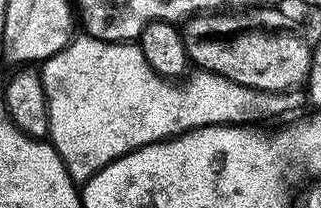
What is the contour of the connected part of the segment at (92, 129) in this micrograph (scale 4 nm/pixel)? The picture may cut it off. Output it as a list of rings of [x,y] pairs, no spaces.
[[[89,37],[75,38],[69,47],[65,47],[58,55],[51,55],[45,60],[46,68],[41,68],[40,74],[43,88],[47,95],[47,105],[50,115],[49,142],[52,144],[58,156],[64,161],[71,179],[75,184],[85,185],[90,182],[92,176],[98,171],[102,171],[109,163],[115,163],[117,159],[123,159],[125,155],[131,155],[133,151],[139,151],[142,147],[150,147],[154,143],[161,143],[165,140],[184,135],[188,131],[197,131],[200,127],[224,127],[227,125],[258,125],[261,119],[274,119],[277,115],[286,115],[289,111],[294,111],[298,107],[298,95],[294,93],[279,93],[276,91],[257,91],[248,89],[244,85],[236,85],[236,81],[228,81],[219,75],[213,75],[211,71],[199,70],[198,75],[191,74],[189,78],[182,82],[174,82],[169,78],[162,78],[150,67],[149,61],[142,52],[141,46],[134,43],[105,43],[99,39]]]

